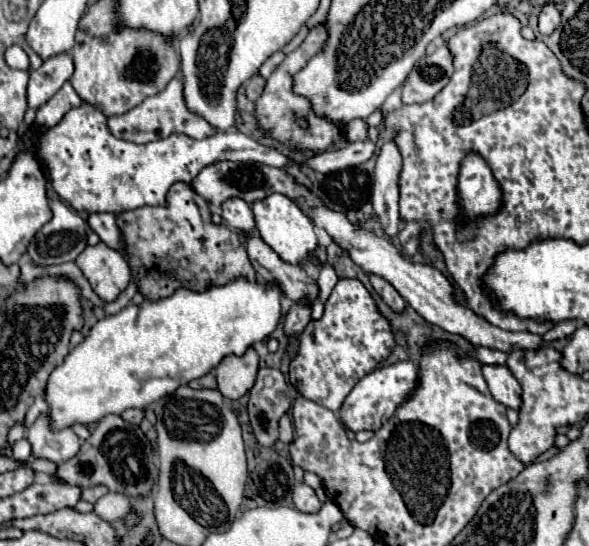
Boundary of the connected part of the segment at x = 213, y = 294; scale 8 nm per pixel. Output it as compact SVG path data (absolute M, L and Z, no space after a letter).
M238 278L226 286L212 286L202 294L180 288L172 296L158 302L144 300L142 304L130 304L118 314L98 320L90 328L90 334L80 344L70 348L64 364L56 366L48 378L44 400L48 404L50 428L62 430L74 424L94 424L108 414L122 414L128 408L142 410L150 402L172 394L178 386L208 374L224 356L242 356L248 346L264 342L274 332L282 318L280 298L282 290L276 284L262 288L258 282Z

